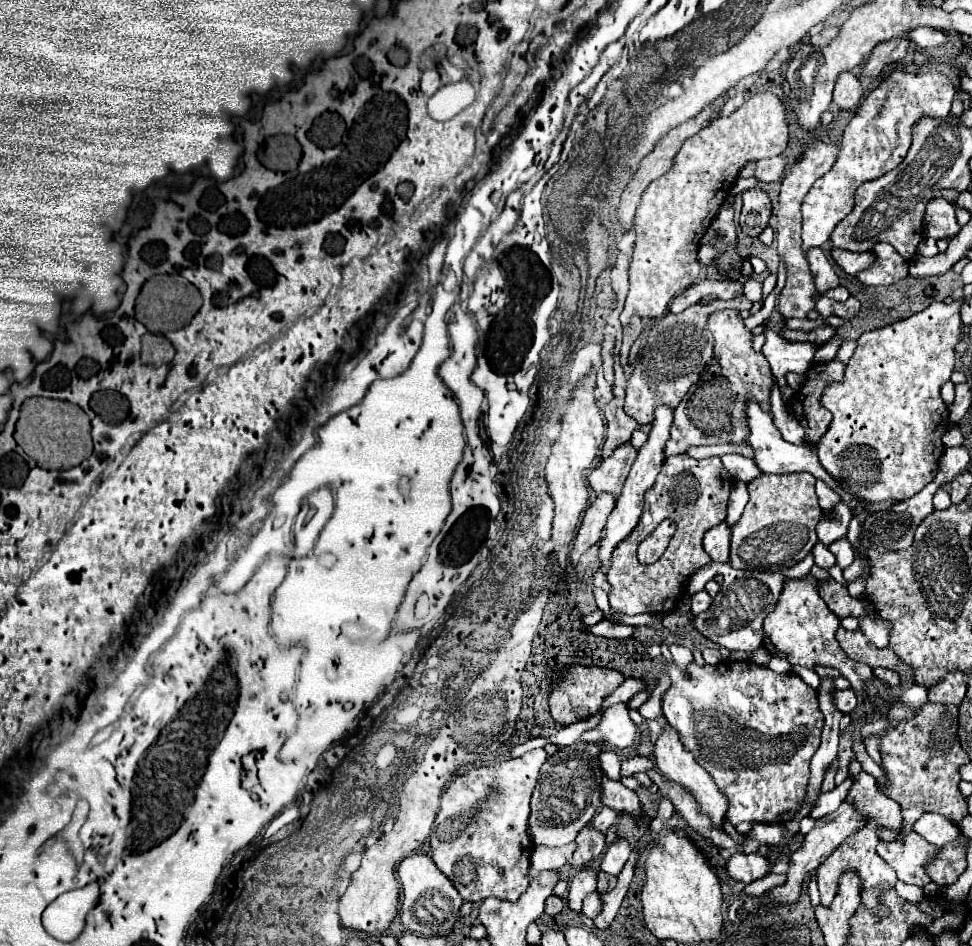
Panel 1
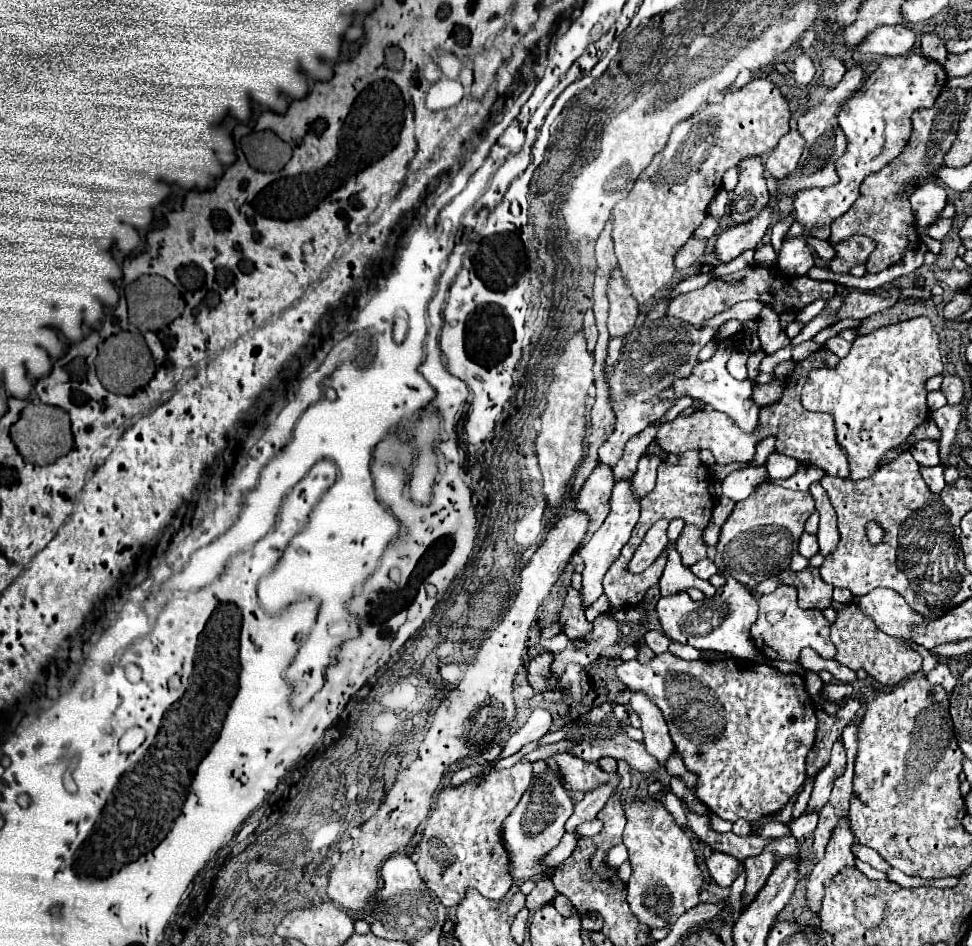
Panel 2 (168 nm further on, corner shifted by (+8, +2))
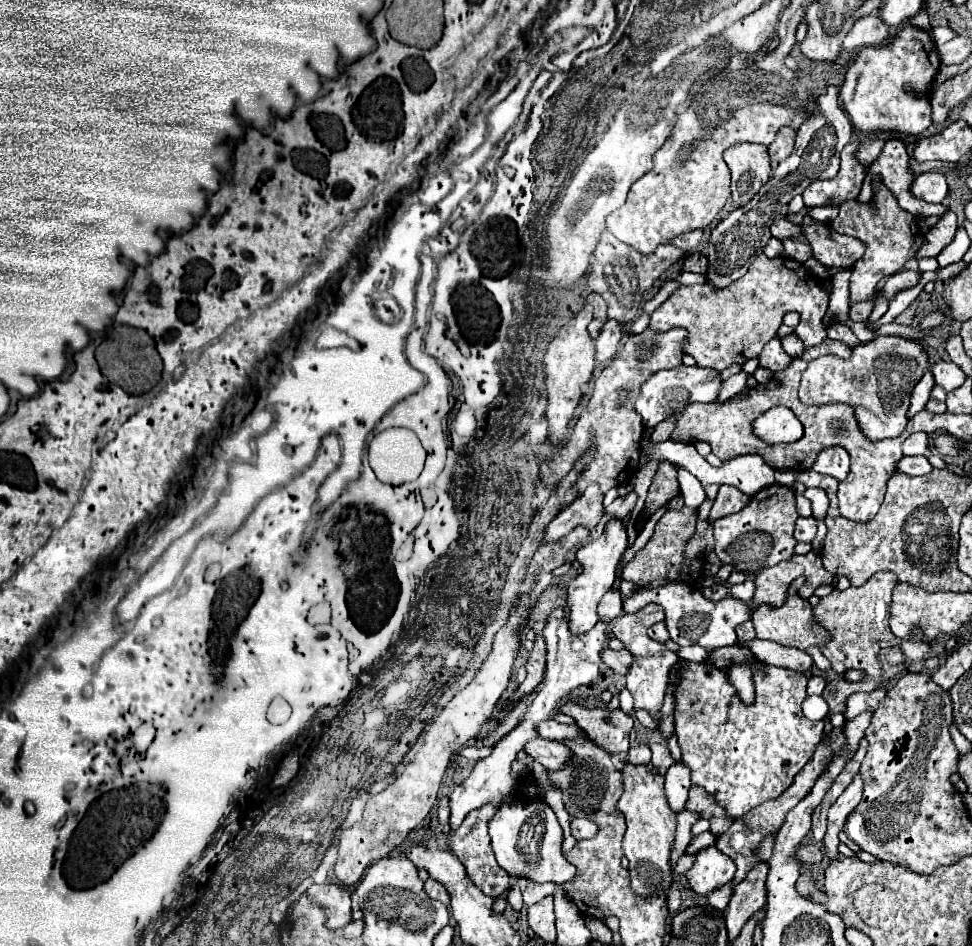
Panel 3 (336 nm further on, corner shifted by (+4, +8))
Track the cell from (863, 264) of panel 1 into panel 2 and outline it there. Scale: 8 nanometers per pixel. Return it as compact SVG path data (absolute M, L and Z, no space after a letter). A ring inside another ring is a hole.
M809 237L807 243L814 248L815 252L819 254L819 258L823 258L825 262L829 262L835 256L835 250L827 240Z

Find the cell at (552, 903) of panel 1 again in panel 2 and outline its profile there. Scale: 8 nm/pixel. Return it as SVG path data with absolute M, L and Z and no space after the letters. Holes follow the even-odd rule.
M539 880L539 882L535 884L535 888L529 892L525 906L527 906L531 912L535 912L539 906L549 904L549 902L553 902L555 898L557 898L557 890L555 890L553 882L551 882L551 880Z

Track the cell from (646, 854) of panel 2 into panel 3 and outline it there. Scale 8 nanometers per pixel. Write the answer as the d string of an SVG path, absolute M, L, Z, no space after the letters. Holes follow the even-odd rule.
M623 766L623 784L625 792L617 804L627 820L627 832L623 838L623 854L629 858L631 872L631 888L637 896L653 898L659 890L665 894L673 884L673 868L671 868L671 848L675 842L675 824L677 814L671 810L665 790L663 776L659 772L649 772L645 766Z

